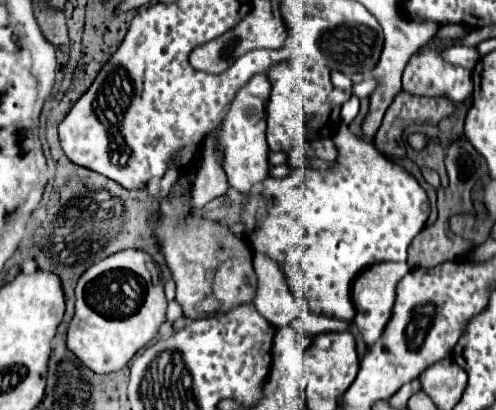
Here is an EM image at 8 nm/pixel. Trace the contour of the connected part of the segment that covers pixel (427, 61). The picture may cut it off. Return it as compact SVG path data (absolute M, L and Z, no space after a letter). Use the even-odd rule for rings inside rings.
M446 47L440 49L426 49L420 51L418 55L412 55L404 75L402 75L402 89L412 93L412 95L426 95L426 97L440 97L446 95L452 101L464 101L472 95L472 73L462 67L454 67L450 63L444 63L440 53Z

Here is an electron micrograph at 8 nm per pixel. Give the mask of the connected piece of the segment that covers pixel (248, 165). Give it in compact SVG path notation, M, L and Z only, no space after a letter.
M266 75L252 77L234 97L230 111L226 113L218 141L224 151L224 171L232 189L248 195L252 189L260 187L264 179L270 177L268 143L266 143L266 105L270 97L270 79Z

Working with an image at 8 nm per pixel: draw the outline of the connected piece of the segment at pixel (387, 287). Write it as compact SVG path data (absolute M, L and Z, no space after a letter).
M376 263L364 269L352 283L352 297L356 297L356 317L354 323L358 325L364 341L374 345L382 329L386 329L386 321L392 317L392 307L396 301L396 287L400 279L410 271L407 263Z

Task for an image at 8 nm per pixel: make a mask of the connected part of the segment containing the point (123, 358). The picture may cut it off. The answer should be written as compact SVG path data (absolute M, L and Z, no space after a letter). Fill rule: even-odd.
M126 249L94 263L76 285L76 313L68 327L68 349L94 373L114 373L146 347L166 323L164 283L148 269L150 255Z

